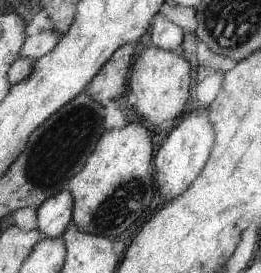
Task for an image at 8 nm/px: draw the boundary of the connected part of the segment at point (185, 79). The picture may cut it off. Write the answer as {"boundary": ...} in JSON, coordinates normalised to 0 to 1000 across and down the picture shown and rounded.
{"boundary":[[[598,59],[556,176],[525,201],[494,282],[498,344],[525,355],[517,410],[579,447],[670,440],[713,418],[732,330],[732,242],[693,212],[701,114],[670,84]]]}

